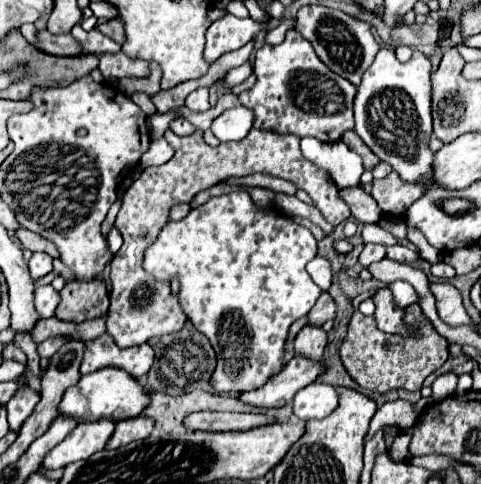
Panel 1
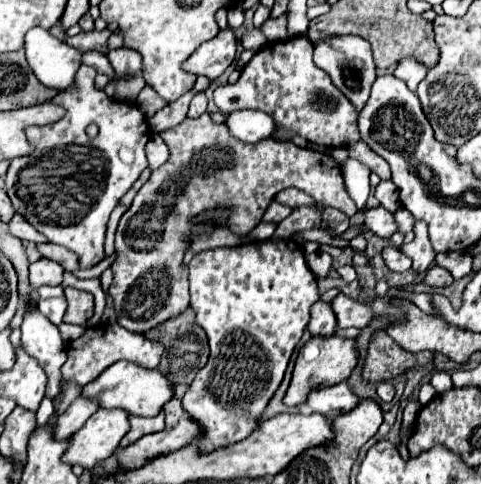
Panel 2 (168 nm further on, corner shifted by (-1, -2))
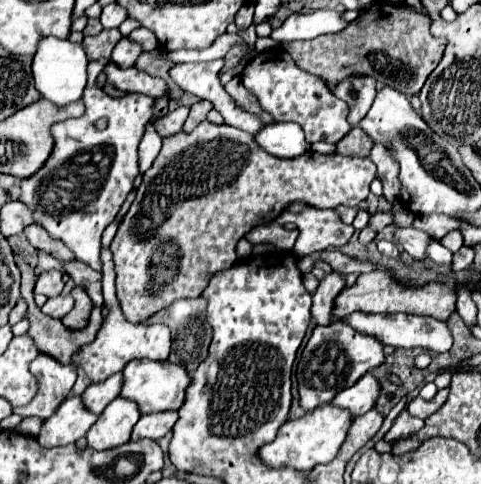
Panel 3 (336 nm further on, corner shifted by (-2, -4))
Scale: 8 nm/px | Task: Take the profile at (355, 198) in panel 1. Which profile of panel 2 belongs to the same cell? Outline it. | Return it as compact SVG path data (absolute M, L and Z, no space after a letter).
M381 205L375 209L365 209L365 225L379 237L389 239L397 231L397 223L393 213L383 209Z

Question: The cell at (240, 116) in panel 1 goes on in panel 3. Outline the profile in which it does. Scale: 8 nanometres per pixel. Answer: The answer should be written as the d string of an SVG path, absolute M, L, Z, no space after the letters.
M268 123L254 133L254 141L274 157L292 159L310 149L298 123Z

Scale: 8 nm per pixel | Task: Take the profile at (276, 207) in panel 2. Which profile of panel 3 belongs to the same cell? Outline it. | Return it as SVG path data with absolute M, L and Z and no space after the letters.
M304 209L302 213L282 211L276 221L294 223L298 227L299 237L294 245L294 253L298 257L320 253L326 247L346 245L354 233L352 225L344 225L336 211L332 209Z

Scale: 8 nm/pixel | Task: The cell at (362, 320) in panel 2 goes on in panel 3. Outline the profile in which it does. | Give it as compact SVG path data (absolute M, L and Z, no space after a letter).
M350 313L344 317L348 325L354 329L376 337L382 345L392 345L392 347L426 347L432 351L448 351L452 347L452 335L446 327L444 321L432 319L432 317L418 317L418 315L406 315L406 313L396 313L396 315L380 315L380 313Z

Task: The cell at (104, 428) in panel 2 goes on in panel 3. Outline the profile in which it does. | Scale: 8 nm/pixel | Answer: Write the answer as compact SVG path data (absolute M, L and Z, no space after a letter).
M116 397L104 409L104 413L100 413L98 421L90 427L90 433L86 433L88 447L96 451L106 451L124 445L130 439L132 427L136 425L138 417L140 411L136 403Z

